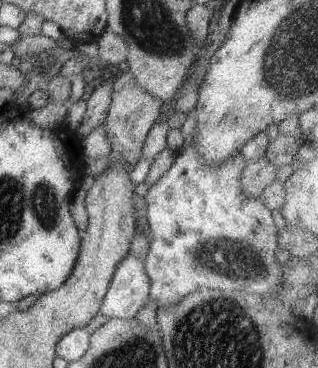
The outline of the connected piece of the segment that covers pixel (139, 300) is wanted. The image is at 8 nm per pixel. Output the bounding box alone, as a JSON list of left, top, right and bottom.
[99,254,150,320]

